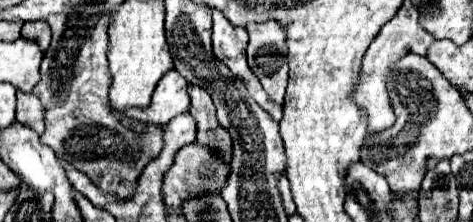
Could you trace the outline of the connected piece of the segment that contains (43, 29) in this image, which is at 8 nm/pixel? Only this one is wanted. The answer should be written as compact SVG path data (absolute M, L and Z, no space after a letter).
M27 21L21 29L21 35L35 41L35 43L39 43L39 47L43 51L47 51L49 41L51 41L51 29L45 21Z

